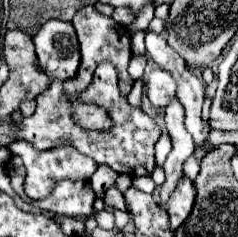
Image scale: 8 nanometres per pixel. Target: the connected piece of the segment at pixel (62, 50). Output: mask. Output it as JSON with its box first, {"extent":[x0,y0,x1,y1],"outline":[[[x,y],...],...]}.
{"extent":[33,19,81,81],"outline":[[[51,19],[33,37],[39,65],[49,79],[67,81],[77,75],[81,51],[75,27],[67,21]]]}

